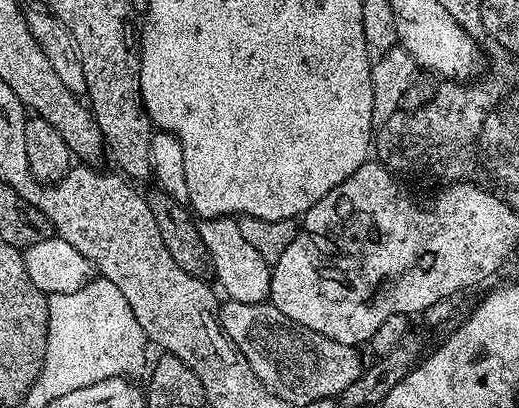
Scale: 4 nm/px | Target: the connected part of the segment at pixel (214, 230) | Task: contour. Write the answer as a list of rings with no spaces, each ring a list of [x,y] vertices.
[[[220,215],[217,219],[200,219],[200,236],[206,241],[206,253],[210,253],[212,273],[215,282],[220,282],[219,290],[225,291],[225,296],[234,301],[246,301],[247,303],[262,303],[269,298],[268,290],[272,273],[270,265],[242,237],[242,229],[235,218]]]

